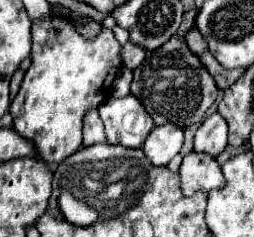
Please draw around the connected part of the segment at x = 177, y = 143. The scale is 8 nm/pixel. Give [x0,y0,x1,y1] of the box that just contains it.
[143,126,183,166]

